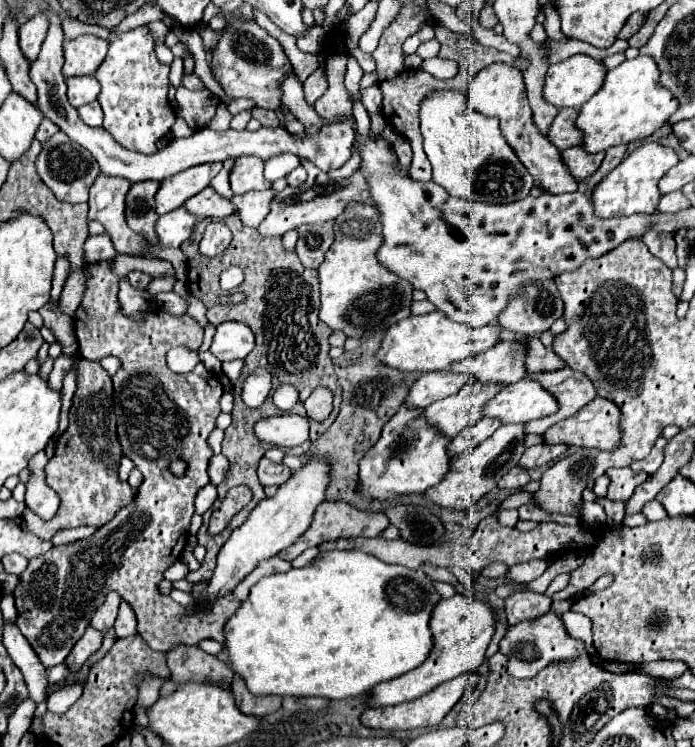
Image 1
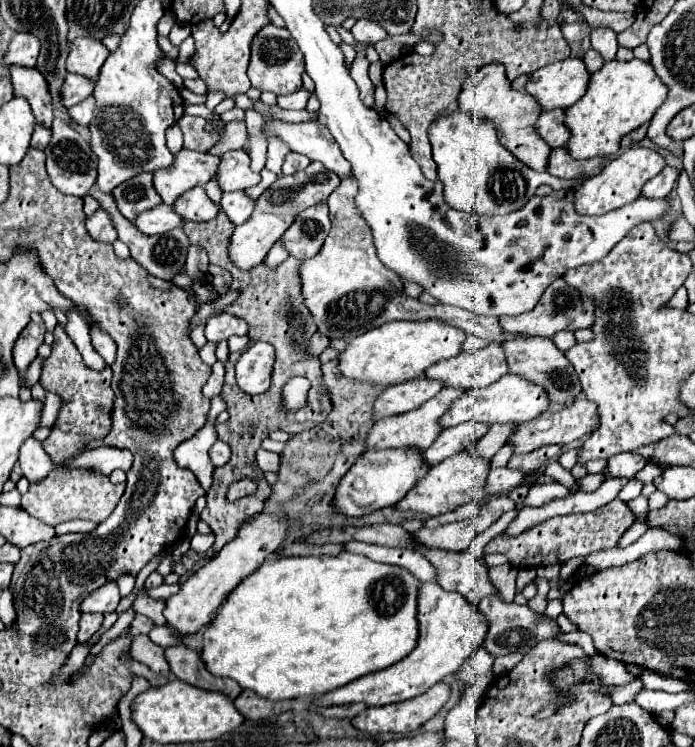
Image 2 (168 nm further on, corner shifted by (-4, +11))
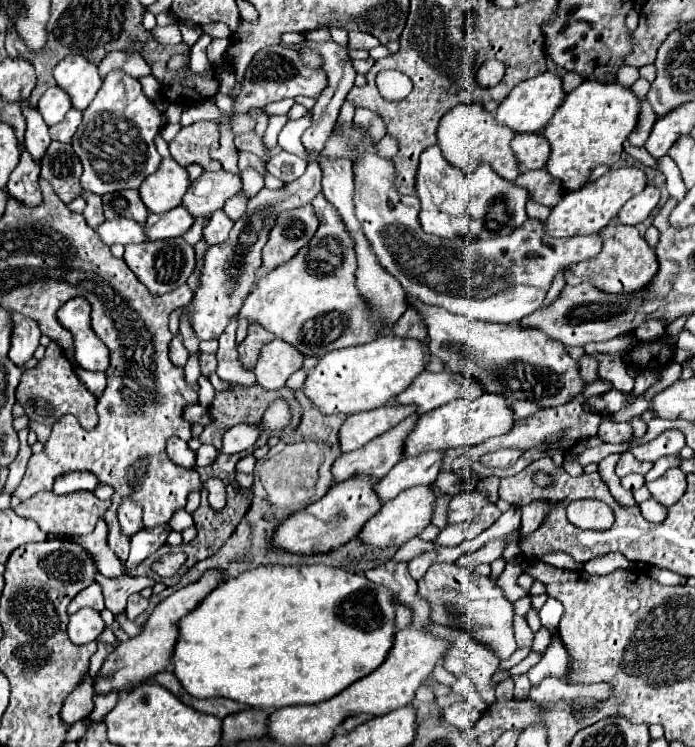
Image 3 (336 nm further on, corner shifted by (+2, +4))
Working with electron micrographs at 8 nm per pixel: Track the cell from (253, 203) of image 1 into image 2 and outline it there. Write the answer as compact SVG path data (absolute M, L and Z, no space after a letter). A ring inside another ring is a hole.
M238 191L238 193L224 193L220 207L234 225L242 225L252 215L252 203L254 201L248 201L248 197L244 197L242 191Z

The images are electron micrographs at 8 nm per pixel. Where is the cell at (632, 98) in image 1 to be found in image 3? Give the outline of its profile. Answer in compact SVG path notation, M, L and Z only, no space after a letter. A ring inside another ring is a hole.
M584 80L574 92L570 92L558 112L550 118L542 134L552 146L546 170L562 180L566 190L578 190L598 164L612 166L620 160L622 144L638 122L638 110L642 100L618 84L618 80Z

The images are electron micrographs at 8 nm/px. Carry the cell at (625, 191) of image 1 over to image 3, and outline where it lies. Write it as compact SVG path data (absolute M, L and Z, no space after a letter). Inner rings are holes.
M626 166L626 168L614 168L608 170L604 176L600 176L596 182L586 184L578 192L566 192L564 198L552 208L546 230L550 236L576 236L576 234L592 234L602 230L604 226L612 224L612 220L618 216L620 208L638 192L646 188L646 174L640 168Z

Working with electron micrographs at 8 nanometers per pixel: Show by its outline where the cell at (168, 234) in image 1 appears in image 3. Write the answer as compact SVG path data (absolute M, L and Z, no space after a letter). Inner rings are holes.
M128 218L118 220L106 220L106 224L98 226L98 236L108 244L132 244L132 242L144 242L146 232L142 232L142 224Z

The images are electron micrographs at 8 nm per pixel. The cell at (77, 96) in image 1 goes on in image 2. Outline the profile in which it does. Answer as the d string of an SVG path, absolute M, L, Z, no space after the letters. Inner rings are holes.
M68 73L64 77L64 83L62 83L62 89L60 89L60 101L62 101L62 107L72 107L76 103L80 103L82 99L86 99L94 89L94 81L88 81L86 77L80 77L80 75L74 75L74 73Z

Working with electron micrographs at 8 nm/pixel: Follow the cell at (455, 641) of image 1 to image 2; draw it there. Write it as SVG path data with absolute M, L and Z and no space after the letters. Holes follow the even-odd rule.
M422 583L418 589L418 641L416 647L402 661L394 663L388 669L368 673L342 689L314 697L314 705L332 707L348 703L366 703L366 705L390 705L400 703L412 697L426 693L432 685L442 681L446 675L454 673L472 651L478 651L484 643L486 621L480 617L478 609L472 609L468 601L458 597L458 593L448 593L436 583Z

